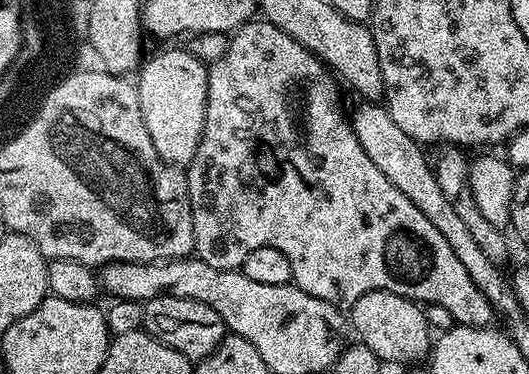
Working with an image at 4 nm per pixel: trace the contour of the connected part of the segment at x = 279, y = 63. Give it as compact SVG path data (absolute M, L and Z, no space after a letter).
M252 20L239 27L230 35L228 51L216 62L210 63L207 72L207 119L203 135L199 141L197 152L193 156L190 166L186 167L187 187L189 188L189 200L191 201L191 215L193 216L193 240L195 241L194 253L205 264L209 264L218 270L237 270L240 269L249 256L257 248L277 248L277 252L282 252L289 259L291 269L291 282L300 286L309 296L317 300L325 300L329 304L340 308L347 308L352 303L360 300L369 292L389 292L396 293L397 296L405 297L418 304L440 305L449 312L455 324L460 326L491 326L496 317L494 308L485 298L485 292L473 284L469 272L465 272L465 264L457 260L453 248L449 248L449 240L433 228L433 224L425 217L425 212L401 192L369 160L369 155L365 148L357 140L357 136L351 127L351 119L339 107L339 90L335 87L336 79L332 71L323 65L321 59L313 52L309 52L293 36L281 32L266 20Z

